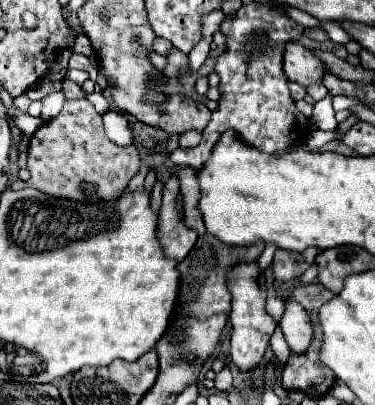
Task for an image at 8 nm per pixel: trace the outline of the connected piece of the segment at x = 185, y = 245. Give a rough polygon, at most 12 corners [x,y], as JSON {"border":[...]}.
{"border":[[180,182],[164,186],[156,230],[164,256],[180,262],[196,232],[176,210]]}

